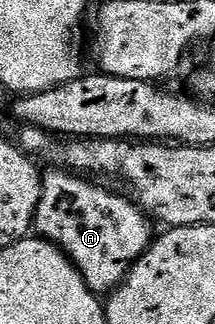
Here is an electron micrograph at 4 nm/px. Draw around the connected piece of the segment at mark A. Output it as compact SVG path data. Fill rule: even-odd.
M66 169L57 170L47 170L42 176L42 196L34 214L33 230L49 243L55 243L70 258L90 291L105 296L123 283L132 264L154 242L155 224L125 194L105 191L98 184L101 182L93 178Z

